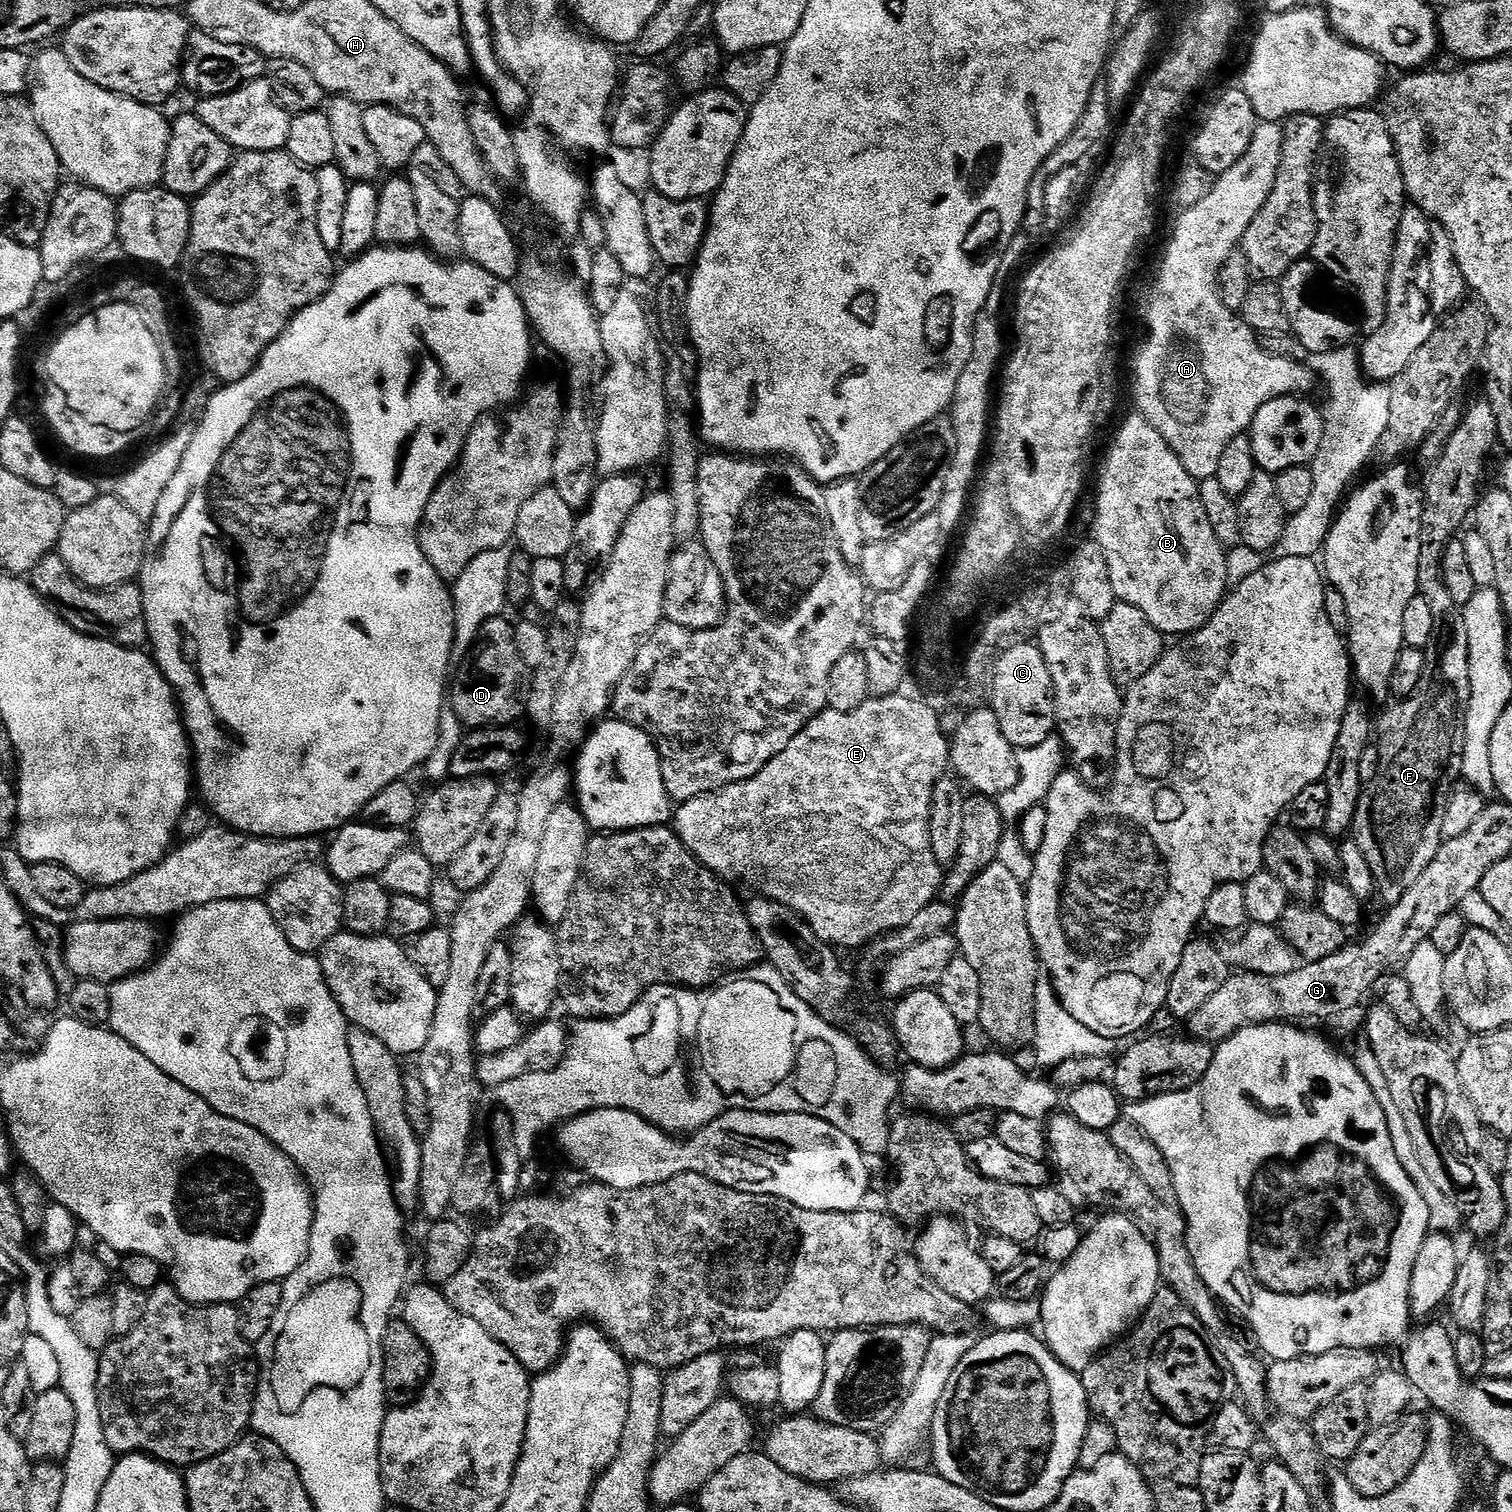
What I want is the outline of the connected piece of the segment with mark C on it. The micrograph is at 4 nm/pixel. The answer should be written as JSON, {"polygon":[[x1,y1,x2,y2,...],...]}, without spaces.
{"polygon":[[1027,642,1006,649,991,669,990,707,998,718,998,726,1013,749,1042,746,1056,732,1056,695,1039,647]]}

